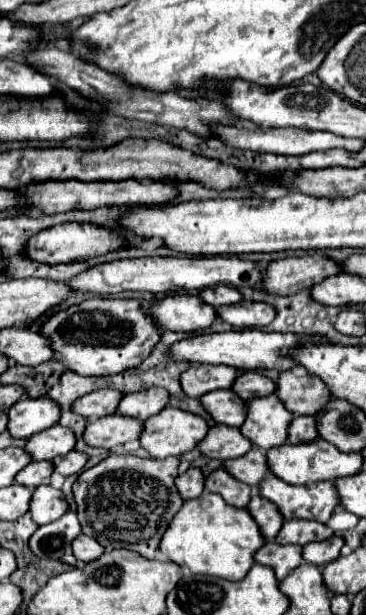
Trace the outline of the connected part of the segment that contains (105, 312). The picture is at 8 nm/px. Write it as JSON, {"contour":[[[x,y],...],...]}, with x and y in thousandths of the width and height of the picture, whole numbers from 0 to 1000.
{"contour":[[[270,481],[139,511],[117,524],[112,543],[139,556],[145,582],[216,611],[303,611],[352,595],[374,595],[440,546],[418,520],[385,504],[380,488]]]}

